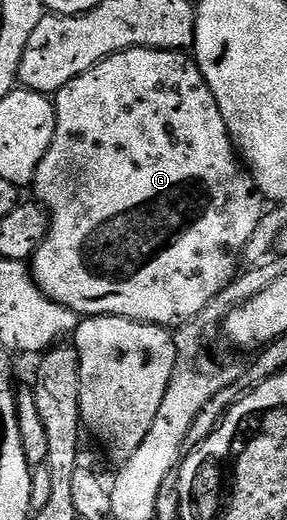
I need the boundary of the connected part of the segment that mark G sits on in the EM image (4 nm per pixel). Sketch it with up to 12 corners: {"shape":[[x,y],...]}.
{"shape":[[195,59],[55,93],[40,293],[169,330],[266,211]]}

